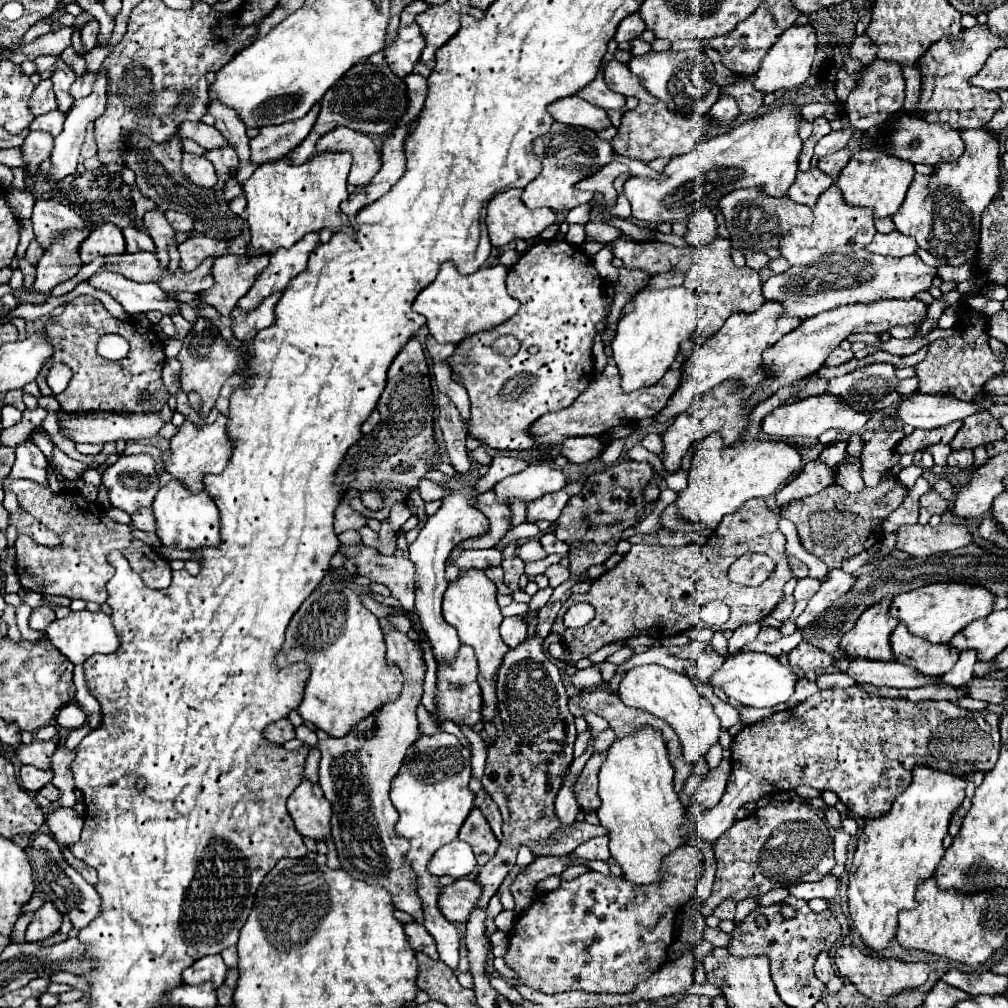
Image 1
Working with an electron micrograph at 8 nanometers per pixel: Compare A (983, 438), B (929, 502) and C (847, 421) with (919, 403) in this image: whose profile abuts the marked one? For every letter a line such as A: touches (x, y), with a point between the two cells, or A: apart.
A: touches (974, 413)
B: apart
C: apart

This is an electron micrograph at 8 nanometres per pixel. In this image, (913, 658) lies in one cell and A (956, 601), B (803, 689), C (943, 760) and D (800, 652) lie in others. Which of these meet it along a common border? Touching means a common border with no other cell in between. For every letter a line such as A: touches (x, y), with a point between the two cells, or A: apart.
A: touches (921, 637)
B: apart
C: apart
D: apart

